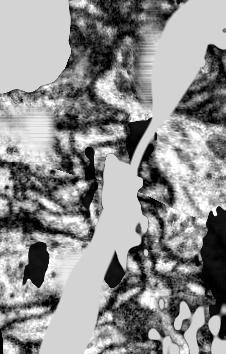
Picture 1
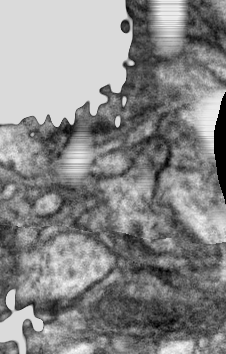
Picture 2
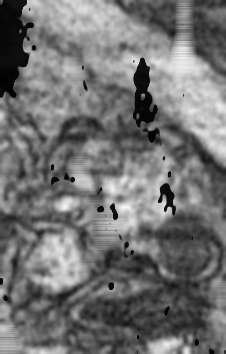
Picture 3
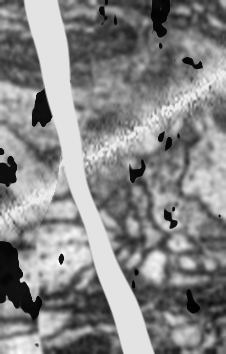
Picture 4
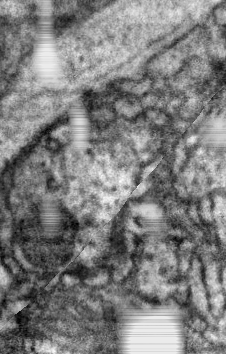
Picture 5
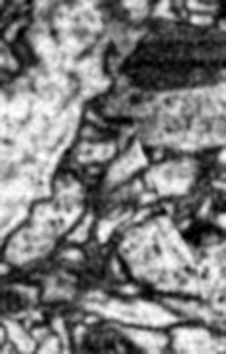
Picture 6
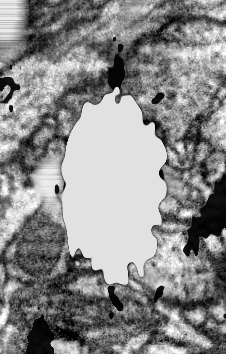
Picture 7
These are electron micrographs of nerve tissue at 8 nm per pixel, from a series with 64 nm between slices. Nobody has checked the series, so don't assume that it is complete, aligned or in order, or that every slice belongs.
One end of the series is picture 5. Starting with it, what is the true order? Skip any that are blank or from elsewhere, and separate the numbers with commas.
5, 3, 7, 2, 4, 1, 6

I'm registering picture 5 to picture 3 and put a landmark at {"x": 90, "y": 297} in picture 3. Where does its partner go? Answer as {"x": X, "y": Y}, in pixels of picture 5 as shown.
{"x": 127, "y": 305}

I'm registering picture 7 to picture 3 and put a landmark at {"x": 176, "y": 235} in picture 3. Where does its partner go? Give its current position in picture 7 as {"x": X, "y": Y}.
{"x": 49, "y": 235}

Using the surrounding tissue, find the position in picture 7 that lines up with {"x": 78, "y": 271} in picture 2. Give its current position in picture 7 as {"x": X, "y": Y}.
{"x": 158, "y": 272}

